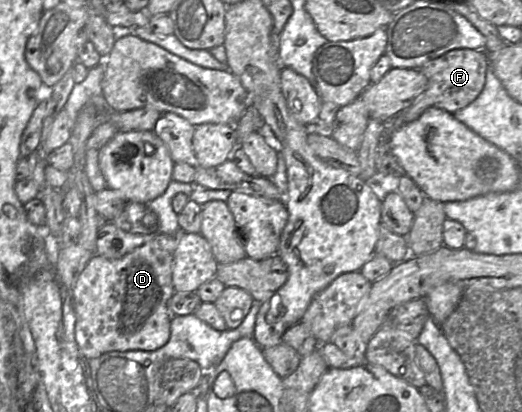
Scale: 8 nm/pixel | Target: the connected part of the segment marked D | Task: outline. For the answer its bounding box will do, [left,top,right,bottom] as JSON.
[71,232,178,359]

